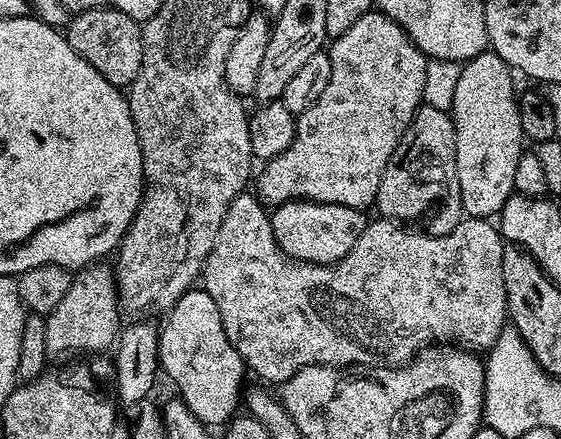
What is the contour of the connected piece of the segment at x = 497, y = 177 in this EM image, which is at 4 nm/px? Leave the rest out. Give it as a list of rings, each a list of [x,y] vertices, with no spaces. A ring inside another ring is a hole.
[[[492,50],[480,52],[475,58],[461,64],[459,82],[455,85],[455,102],[451,109],[455,126],[455,150],[457,151],[457,177],[461,210],[469,218],[493,218],[500,213],[507,198],[514,195],[515,166],[523,151],[520,128],[518,93],[513,93],[514,73],[507,62]]]

